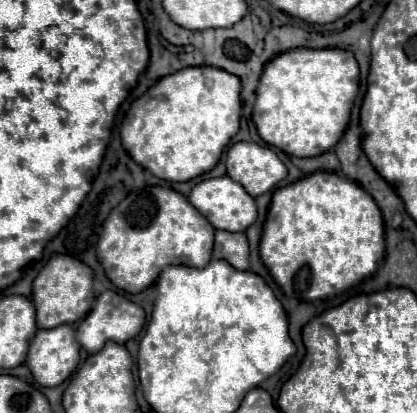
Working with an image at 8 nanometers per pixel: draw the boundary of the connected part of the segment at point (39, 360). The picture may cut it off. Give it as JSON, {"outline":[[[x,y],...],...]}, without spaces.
{"outline":[[[70,324],[40,328],[30,342],[26,364],[40,386],[62,384],[78,366],[80,344]]]}

